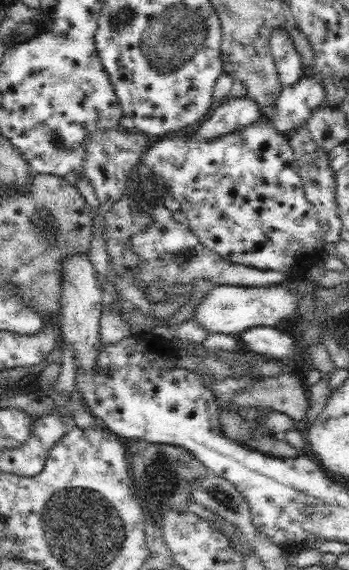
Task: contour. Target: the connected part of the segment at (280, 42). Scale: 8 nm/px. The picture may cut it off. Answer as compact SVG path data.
M277 28L271 34L270 47L282 86L294 85L304 76L301 56L293 47L293 39L284 28Z

